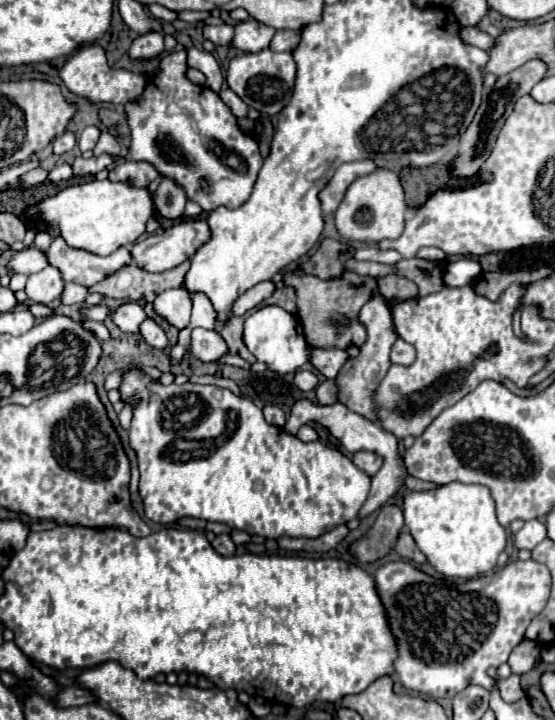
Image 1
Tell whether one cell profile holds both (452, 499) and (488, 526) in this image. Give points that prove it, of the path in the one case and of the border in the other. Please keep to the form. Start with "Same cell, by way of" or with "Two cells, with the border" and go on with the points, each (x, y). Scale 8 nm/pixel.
Same cell, by way of (468, 519)

